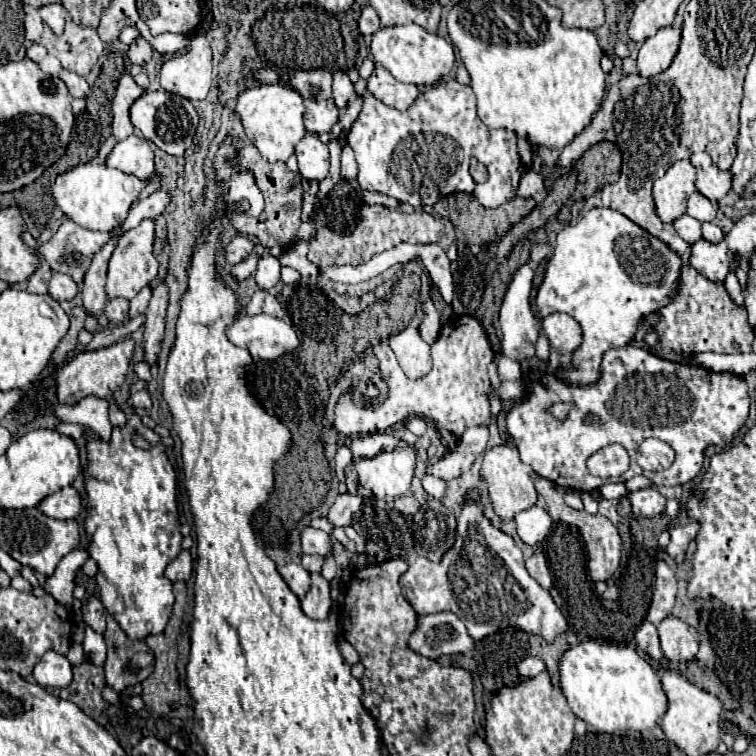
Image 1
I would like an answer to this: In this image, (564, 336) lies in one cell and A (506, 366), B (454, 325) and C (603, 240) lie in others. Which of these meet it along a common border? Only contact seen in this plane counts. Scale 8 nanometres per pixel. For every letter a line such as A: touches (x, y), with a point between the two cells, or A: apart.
A: apart
B: apart
C: touches (574, 320)

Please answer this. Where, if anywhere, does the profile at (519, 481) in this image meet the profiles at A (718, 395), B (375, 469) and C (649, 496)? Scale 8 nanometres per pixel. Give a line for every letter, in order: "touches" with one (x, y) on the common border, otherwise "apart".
A: touches (522, 460)
B: apart
C: apart

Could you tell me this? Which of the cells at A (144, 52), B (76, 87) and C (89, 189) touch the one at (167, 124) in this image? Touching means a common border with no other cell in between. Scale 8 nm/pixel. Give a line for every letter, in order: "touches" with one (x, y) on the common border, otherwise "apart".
A: apart
B: apart
C: apart

